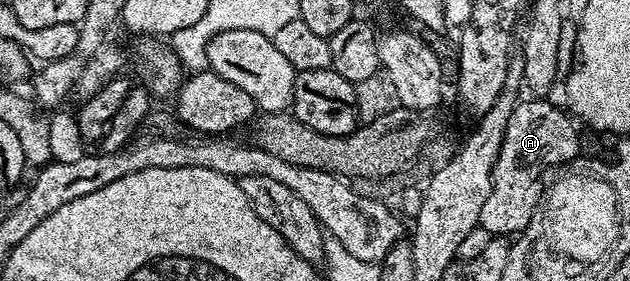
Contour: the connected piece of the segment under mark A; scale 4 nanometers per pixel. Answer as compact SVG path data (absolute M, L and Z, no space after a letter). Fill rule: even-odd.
M545 98L529 99L533 100L522 99L518 102L511 114L511 120L507 122L507 132L503 134L503 144L499 150L499 158L495 162L491 192L487 194L487 202L483 202L480 225L486 228L490 237L493 238L509 238L521 233L531 221L531 216L535 213L536 206L542 198L541 175L548 168L553 170L565 164L566 161L573 160L579 152L577 132L573 129L574 121L564 111L561 113L555 105L548 104Z

